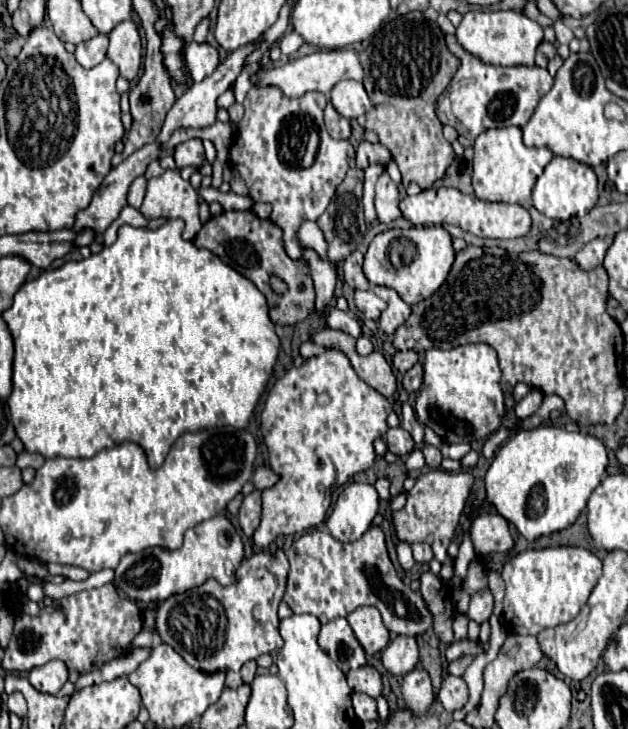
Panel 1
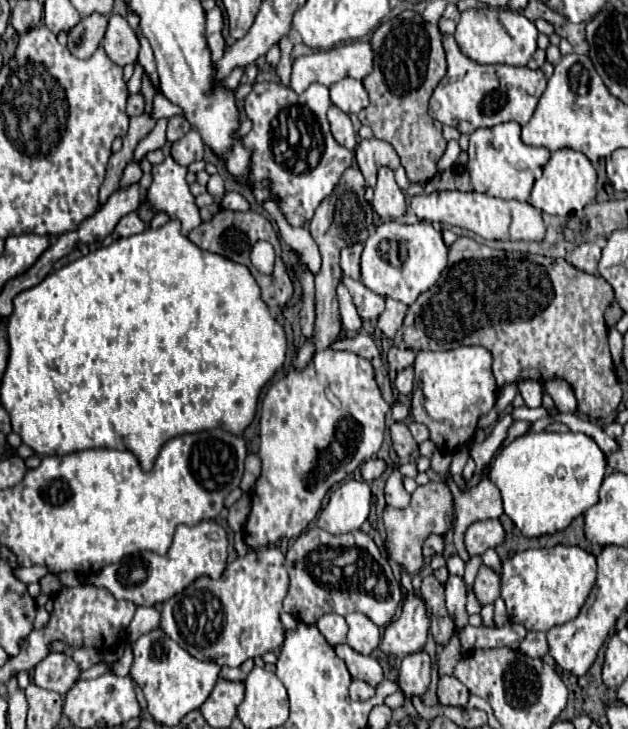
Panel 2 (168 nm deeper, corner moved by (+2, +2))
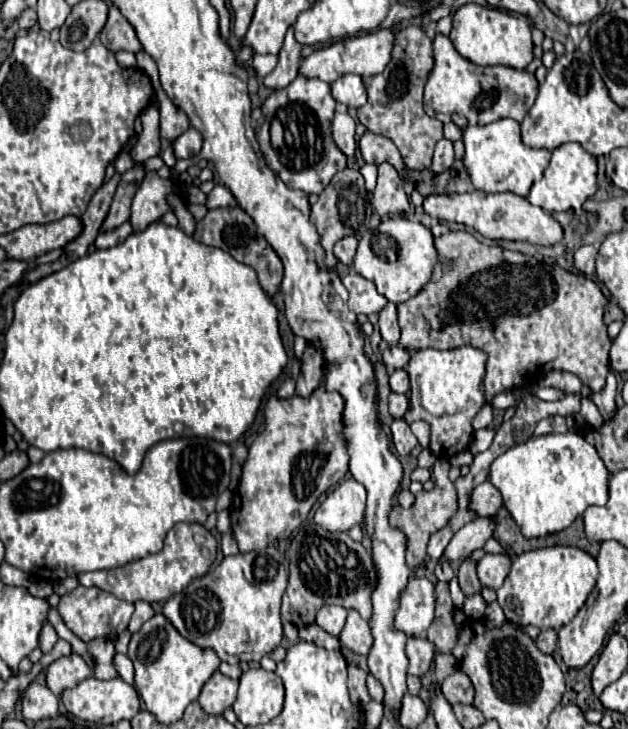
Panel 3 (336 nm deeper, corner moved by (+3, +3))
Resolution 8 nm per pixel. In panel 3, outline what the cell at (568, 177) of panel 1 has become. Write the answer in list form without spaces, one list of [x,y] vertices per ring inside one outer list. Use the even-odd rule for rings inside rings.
[[[561,144],[553,150],[553,158],[543,172],[543,178],[533,184],[529,202],[545,212],[563,212],[569,208],[581,208],[587,198],[597,190],[597,160],[581,148],[581,144]]]

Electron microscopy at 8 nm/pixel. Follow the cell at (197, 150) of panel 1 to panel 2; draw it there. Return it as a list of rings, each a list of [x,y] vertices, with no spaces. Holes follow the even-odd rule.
[[[196,129],[186,133],[182,139],[172,143],[172,157],[180,165],[190,165],[192,161],[198,161],[204,157],[204,143]]]

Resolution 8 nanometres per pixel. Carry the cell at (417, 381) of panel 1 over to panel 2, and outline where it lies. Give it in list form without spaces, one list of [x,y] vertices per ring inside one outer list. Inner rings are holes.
[[[408,367],[408,369],[402,369],[402,371],[398,373],[394,385],[396,385],[398,393],[406,395],[406,393],[412,391],[412,383],[414,383],[414,371],[412,371],[412,367]]]

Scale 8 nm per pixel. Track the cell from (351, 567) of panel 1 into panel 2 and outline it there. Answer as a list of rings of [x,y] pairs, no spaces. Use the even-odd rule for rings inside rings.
[[[310,527],[288,547],[286,561],[288,561],[288,573],[290,573],[290,591],[284,599],[284,611],[294,615],[296,621],[300,623],[314,625],[318,617],[326,613],[346,615],[346,613],[358,611],[358,613],[364,613],[370,621],[374,621],[378,627],[386,627],[396,615],[398,605],[402,603],[400,583],[396,581],[388,559],[382,557],[382,553],[378,551],[376,543],[368,533],[352,531],[344,535],[330,535],[318,527]]]

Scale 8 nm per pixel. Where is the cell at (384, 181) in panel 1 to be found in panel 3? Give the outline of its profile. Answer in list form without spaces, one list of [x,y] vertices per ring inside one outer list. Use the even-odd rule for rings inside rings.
[[[389,162],[379,164],[379,178],[377,178],[375,192],[371,194],[371,204],[381,218],[389,214],[409,212],[409,200],[403,190],[401,178]]]

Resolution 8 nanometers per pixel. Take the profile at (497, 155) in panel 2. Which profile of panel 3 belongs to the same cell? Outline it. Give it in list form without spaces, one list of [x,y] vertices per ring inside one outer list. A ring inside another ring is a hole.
[[[501,118],[487,126],[467,126],[463,132],[465,142],[465,168],[477,190],[483,192],[513,192],[517,196],[529,196],[529,188],[541,179],[545,166],[549,164],[549,150],[535,150],[521,142],[519,122]]]

